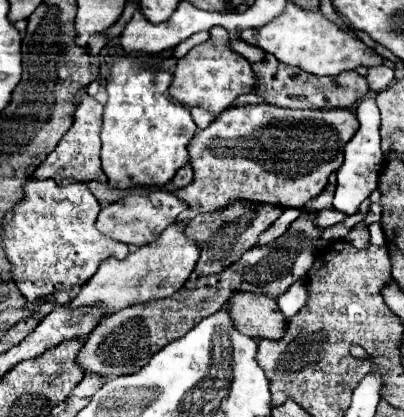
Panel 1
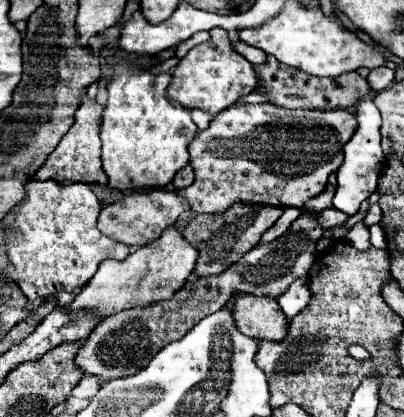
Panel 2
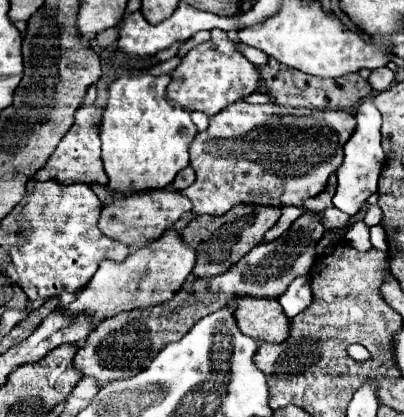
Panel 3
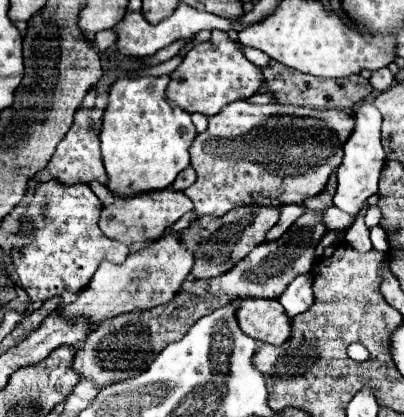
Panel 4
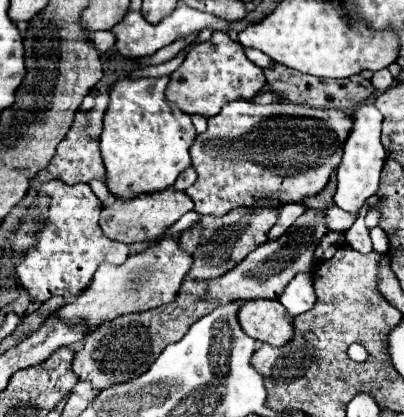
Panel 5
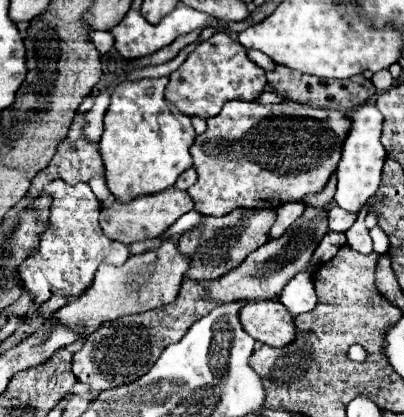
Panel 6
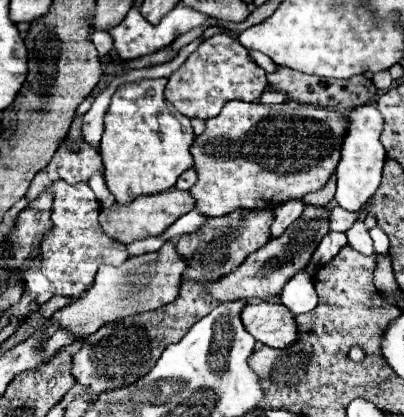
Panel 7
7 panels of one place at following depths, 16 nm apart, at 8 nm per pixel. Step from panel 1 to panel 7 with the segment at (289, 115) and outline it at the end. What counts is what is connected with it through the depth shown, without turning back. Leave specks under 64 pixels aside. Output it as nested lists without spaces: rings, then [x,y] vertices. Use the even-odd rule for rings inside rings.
[[[290,100],[284,104],[224,104],[218,116],[206,120],[204,134],[190,148],[198,174],[198,182],[190,188],[190,194],[196,198],[196,208],[206,216],[226,216],[238,208],[274,210],[276,204],[320,190],[340,162],[346,126],[346,120],[336,110],[290,104]]]

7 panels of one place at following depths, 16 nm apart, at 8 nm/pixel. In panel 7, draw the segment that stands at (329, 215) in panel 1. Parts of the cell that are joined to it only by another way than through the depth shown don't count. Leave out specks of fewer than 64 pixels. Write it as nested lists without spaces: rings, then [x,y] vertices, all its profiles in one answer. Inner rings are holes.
[[[340,206],[332,208],[332,216],[330,216],[330,230],[336,232],[346,232],[352,228],[352,224],[358,220],[358,212],[348,212]]]

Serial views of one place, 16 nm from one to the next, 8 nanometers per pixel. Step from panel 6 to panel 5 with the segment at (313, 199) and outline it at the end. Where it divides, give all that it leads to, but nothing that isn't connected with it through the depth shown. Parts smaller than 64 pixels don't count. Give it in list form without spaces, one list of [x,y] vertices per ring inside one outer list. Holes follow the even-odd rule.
[[[332,174],[332,176],[330,176],[330,180],[328,180],[328,184],[324,186],[324,190],[322,190],[322,192],[318,192],[316,196],[308,196],[308,200],[304,200],[304,206],[326,210],[326,208],[328,208],[328,204],[332,204],[334,192],[336,192],[336,174]]]

